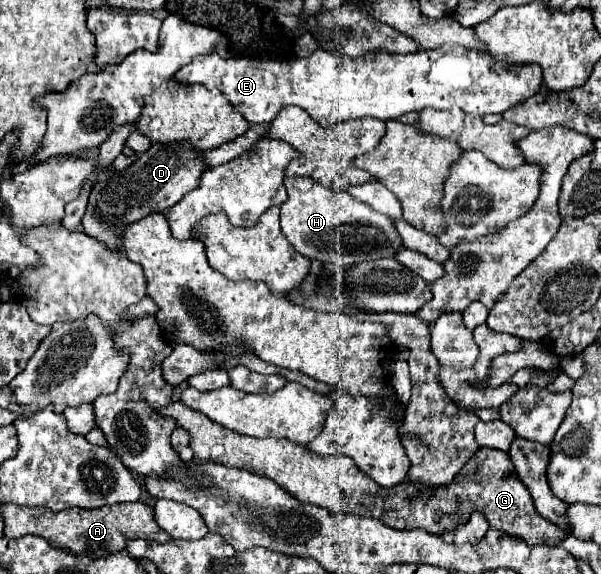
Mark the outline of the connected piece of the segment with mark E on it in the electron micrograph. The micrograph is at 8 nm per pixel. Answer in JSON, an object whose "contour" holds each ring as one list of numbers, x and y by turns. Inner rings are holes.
{"contour":[[466,47,422,49,416,53,390,53,378,49,364,57,348,57,316,49,306,59,288,61,256,61,256,59,224,59,216,51,198,55,174,75,178,83,200,83,218,89,250,123,270,123,286,105,298,105,322,127,340,121,372,115,382,121,398,119,410,111,426,107,450,109,460,107,466,113,486,115,504,113,524,97,538,93,542,69,538,65,522,65,516,69,492,71,496,61,488,53]]}

